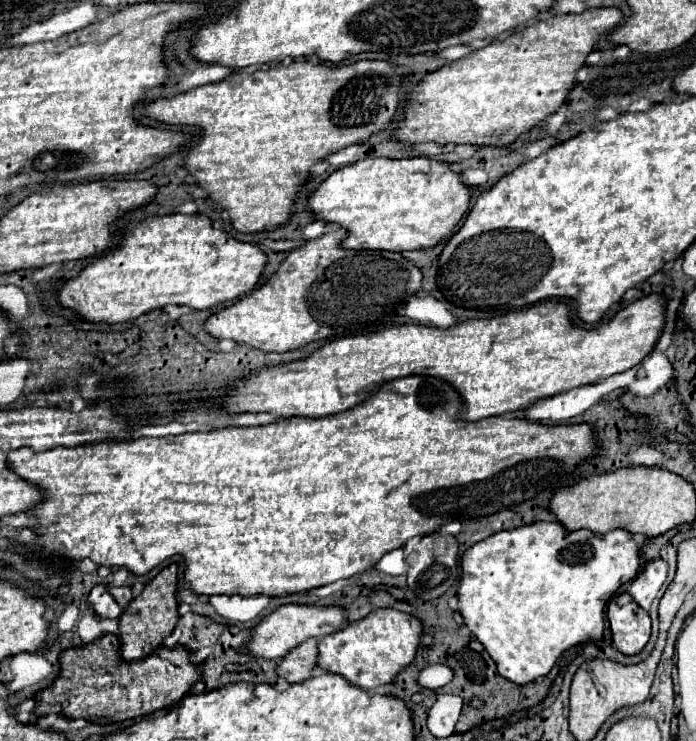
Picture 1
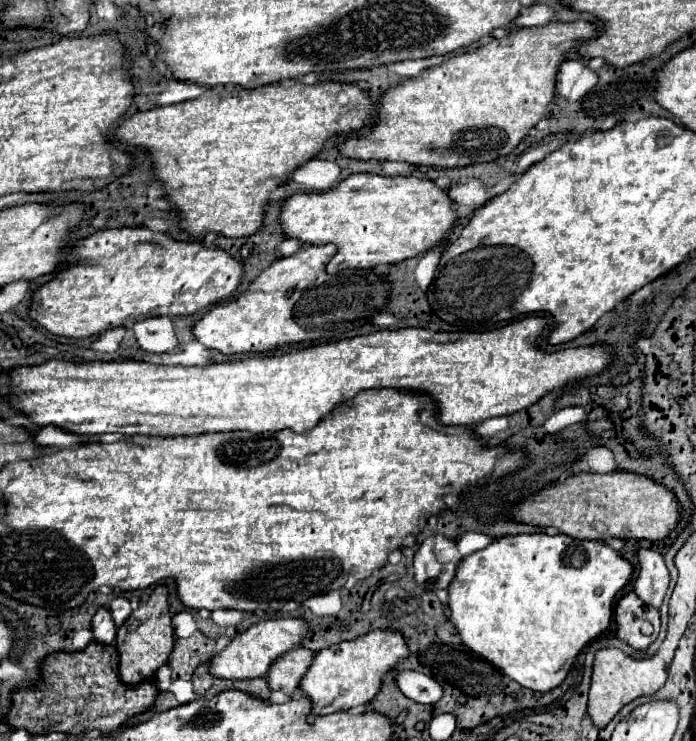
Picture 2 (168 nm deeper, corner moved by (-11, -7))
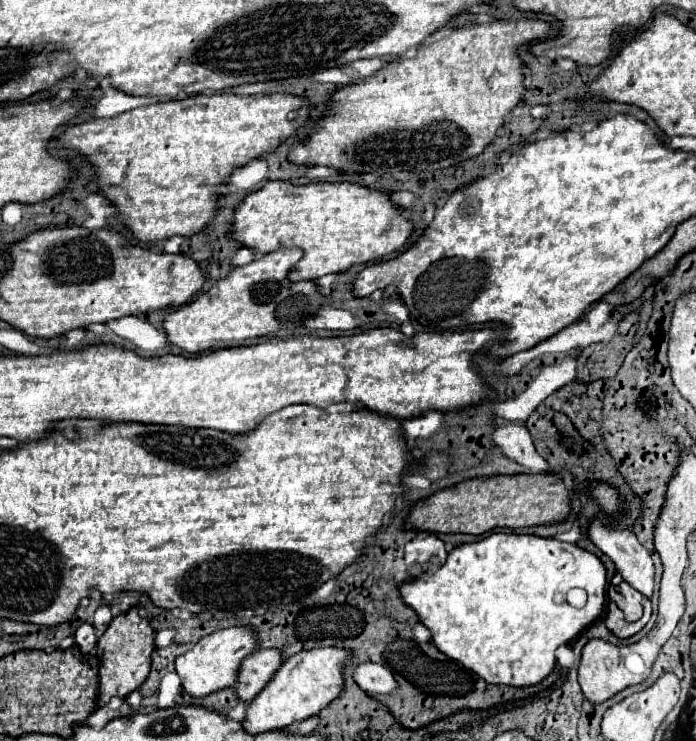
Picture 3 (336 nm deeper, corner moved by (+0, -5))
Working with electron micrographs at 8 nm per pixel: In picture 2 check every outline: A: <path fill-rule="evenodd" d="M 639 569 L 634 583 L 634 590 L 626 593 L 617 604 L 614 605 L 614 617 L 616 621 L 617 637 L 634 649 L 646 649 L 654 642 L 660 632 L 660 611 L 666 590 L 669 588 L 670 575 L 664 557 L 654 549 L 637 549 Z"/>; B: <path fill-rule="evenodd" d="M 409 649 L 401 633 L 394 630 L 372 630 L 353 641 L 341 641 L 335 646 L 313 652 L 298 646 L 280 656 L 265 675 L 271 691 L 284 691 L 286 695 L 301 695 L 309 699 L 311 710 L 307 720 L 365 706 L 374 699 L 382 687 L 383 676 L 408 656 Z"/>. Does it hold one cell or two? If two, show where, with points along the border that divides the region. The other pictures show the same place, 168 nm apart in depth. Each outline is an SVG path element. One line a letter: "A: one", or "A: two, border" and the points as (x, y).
A: two, border (633, 592), (648, 605), (655, 606), (658, 609)
B: two, border (315, 652), (297, 684), (296, 691), (298, 694)

